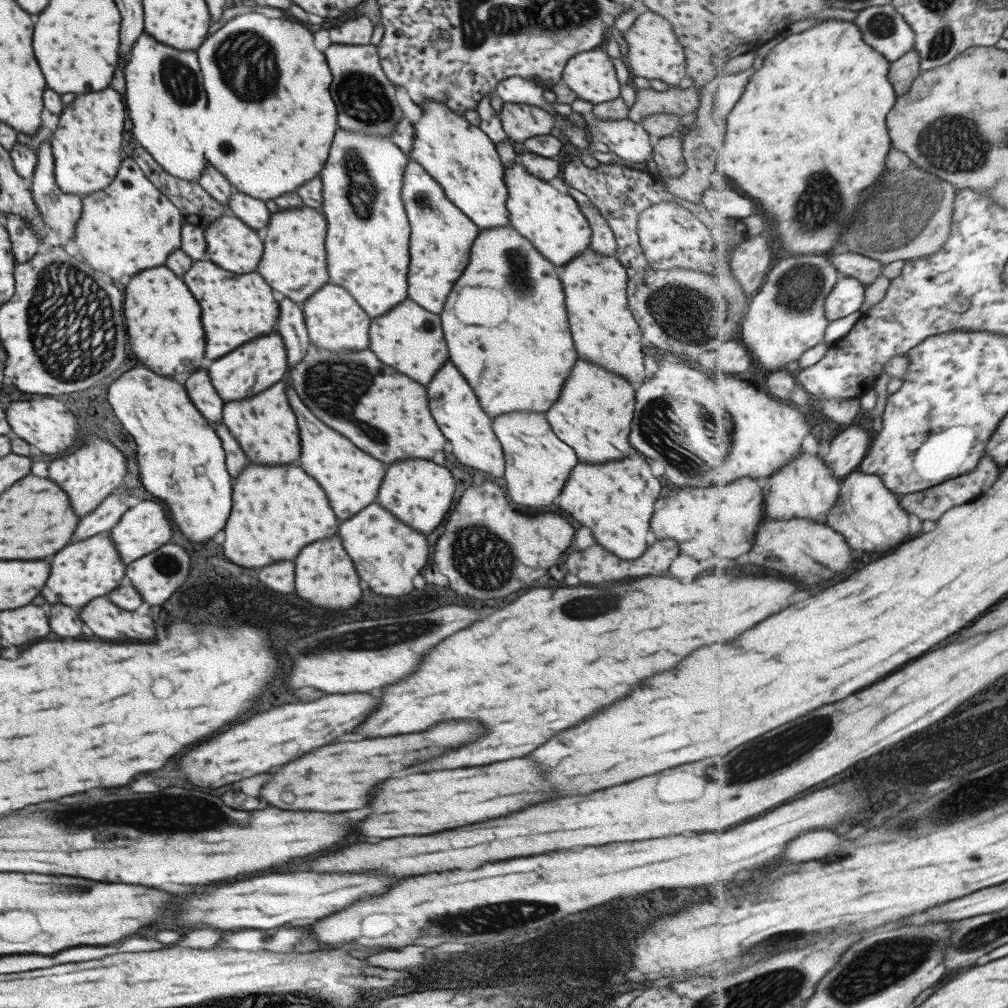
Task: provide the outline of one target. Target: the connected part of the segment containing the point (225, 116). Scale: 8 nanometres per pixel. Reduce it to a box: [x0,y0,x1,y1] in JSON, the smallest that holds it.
[196,12,337,201]

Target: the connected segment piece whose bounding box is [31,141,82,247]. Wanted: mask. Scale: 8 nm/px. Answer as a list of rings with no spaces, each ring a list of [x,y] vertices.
[[[41,142],[39,150],[36,152],[35,168],[31,181],[31,196],[34,205],[38,209],[42,222],[47,224],[55,234],[57,234],[58,244],[64,247],[68,240],[73,240],[73,230],[81,214],[81,199],[75,194],[63,194],[59,186],[55,184],[53,176],[53,156],[51,156],[51,146],[48,142]]]

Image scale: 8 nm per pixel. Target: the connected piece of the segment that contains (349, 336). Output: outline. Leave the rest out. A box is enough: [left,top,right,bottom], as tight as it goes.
[301,282,370,352]

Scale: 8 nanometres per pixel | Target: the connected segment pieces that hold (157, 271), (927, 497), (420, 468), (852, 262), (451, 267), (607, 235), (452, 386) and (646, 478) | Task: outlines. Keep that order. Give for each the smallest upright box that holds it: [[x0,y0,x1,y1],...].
[[123,266,203,378],[899,454,1001,521],[377,460,453,534],[831,251,884,285],[401,158,479,315],[567,186,616,256],[427,362,504,478],[557,458,659,560]]

